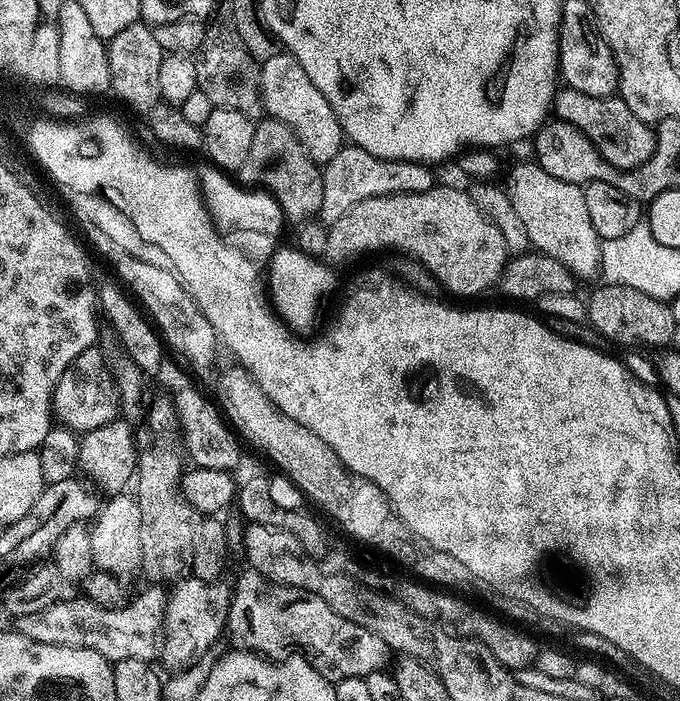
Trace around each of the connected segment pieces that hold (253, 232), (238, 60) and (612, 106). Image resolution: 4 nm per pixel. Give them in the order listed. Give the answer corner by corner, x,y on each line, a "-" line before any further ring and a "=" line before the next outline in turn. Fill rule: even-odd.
204,162
200,169
195,169
194,175
216,231
229,239
244,233
242,251
246,259
257,266
267,265
272,253
281,243
280,231
286,228
284,211
280,209
275,198
263,190
249,190
241,186
229,173
211,162
=
209,27
194,59
198,70
197,89
210,98
213,108
238,110
238,114
246,114
254,122
265,115
264,97
260,95
261,65
250,55
235,28
=
567,86
561,87
554,101
554,112
563,123
573,124
592,141
601,145
613,144
629,165
645,164
656,153
656,134
653,125
648,124
626,102
615,96
591,96

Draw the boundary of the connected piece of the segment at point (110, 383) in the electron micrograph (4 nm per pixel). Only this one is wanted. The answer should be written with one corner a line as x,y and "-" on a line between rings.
93,346
82,350
82,354
78,354
76,361
64,371
54,386
52,415
63,427
77,434
106,426
118,416
118,388
113,373
112,376
108,373
108,364
98,349

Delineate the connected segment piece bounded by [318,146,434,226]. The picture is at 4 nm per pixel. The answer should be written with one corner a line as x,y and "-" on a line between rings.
355,146
342,147
338,150
338,154
334,154
334,158
330,158
330,162
322,168
322,204
318,213
319,223
330,226
338,222
338,218
342,218
346,210
358,206
358,202
366,202
366,198
393,196
395,192
426,192
433,187
434,180
423,171
427,172
421,165
413,164
410,160
383,160

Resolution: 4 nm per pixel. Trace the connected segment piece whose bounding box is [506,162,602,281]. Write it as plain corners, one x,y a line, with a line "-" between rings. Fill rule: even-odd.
529,162
529,164
520,164
513,170
506,191
512,199
514,210
522,222
522,226
528,235
528,243
537,253
544,253
550,258
557,259
558,262
566,266
566,270
572,272
574,277
588,280
591,276
594,278
600,276
600,245
602,243
598,233
594,230
594,225
590,220
589,211
586,210
586,198
584,189
579,184
562,182
546,170
542,170
539,164

